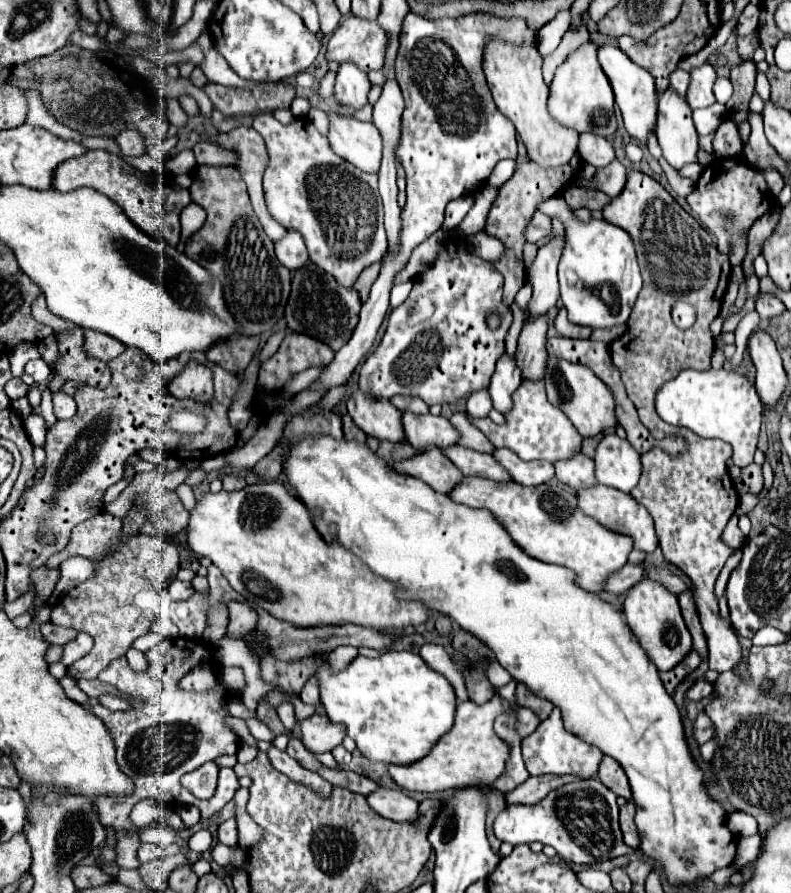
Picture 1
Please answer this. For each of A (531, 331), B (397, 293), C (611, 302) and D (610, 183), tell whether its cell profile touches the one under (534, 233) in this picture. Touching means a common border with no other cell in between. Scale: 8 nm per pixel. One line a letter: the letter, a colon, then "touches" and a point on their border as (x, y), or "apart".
A: apart
B: apart
C: touches (545, 213)
D: apart

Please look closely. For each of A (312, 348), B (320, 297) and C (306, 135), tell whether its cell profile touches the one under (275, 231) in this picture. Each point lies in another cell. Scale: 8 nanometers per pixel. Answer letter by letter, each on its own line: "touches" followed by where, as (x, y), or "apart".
A: apart
B: apart
C: touches (262, 179)

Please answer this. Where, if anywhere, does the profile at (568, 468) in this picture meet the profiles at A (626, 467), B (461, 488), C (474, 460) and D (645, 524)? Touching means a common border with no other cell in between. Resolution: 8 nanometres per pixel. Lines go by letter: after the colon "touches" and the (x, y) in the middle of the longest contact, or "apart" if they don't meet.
A: touches (593, 471)
B: touches (565, 485)
C: apart
D: touches (586, 487)

